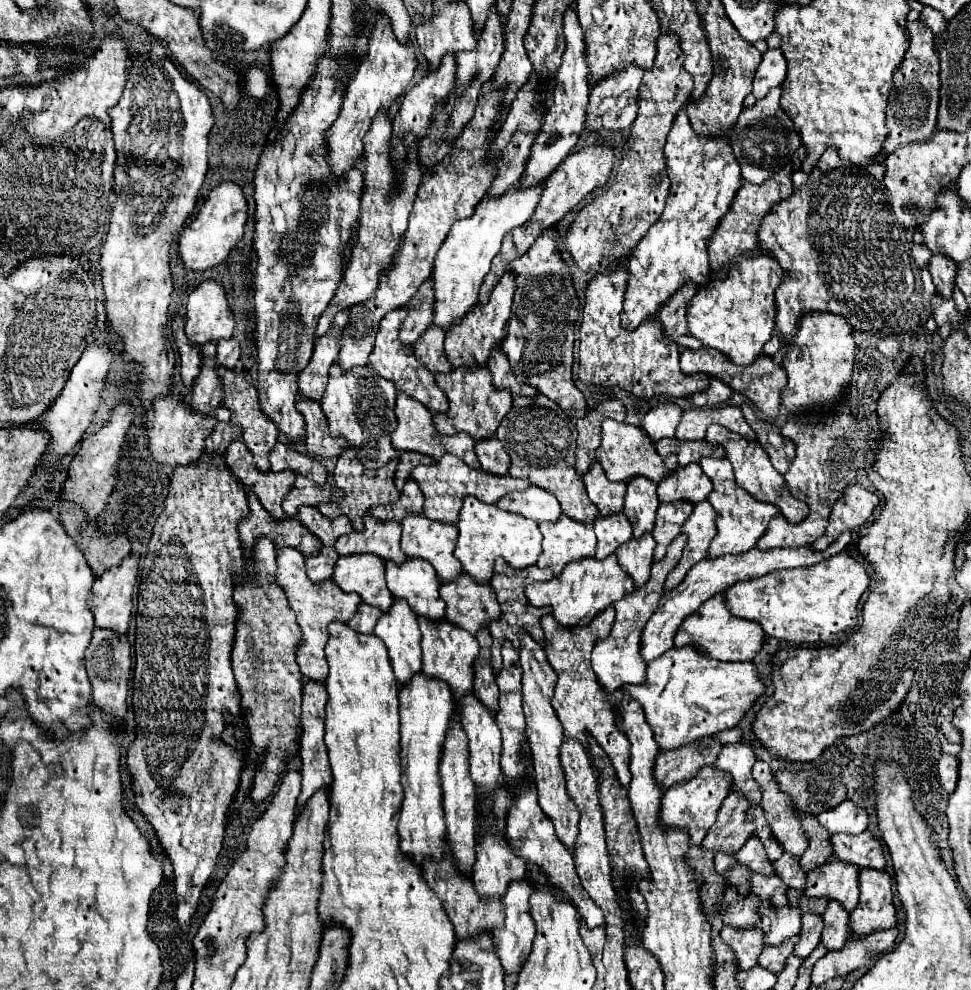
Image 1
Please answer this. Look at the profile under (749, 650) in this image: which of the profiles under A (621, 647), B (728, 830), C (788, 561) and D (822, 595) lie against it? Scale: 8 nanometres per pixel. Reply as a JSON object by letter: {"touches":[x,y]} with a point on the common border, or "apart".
{"A":"apart","B":"apart","C":{"touches":[691,614]},"D":{"touches":[741,616]}}

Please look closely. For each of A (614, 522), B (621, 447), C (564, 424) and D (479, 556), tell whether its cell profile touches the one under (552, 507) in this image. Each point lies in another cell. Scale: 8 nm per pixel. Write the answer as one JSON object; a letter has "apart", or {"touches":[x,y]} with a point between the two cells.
{"A":"apart","B":"apart","C":{"touches":[552,494]},"D":{"touches":[517,513]}}

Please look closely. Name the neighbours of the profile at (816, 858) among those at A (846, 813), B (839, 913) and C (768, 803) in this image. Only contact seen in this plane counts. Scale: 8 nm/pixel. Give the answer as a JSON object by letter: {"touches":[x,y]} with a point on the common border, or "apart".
{"A":{"touches":[822,826]},"B":"apart","C":{"touches":[804,834]}}

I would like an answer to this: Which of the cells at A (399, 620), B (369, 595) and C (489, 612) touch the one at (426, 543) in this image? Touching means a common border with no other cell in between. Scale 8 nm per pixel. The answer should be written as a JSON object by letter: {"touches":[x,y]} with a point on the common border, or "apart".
{"A":"apart","B":"apart","C":{"touches":[453,578]}}

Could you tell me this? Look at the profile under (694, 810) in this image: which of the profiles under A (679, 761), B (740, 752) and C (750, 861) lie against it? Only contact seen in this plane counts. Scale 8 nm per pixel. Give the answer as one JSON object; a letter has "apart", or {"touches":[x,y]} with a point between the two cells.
{"A":{"touches":[688,779]},"B":{"touches":[724,772]},"C":"apart"}

